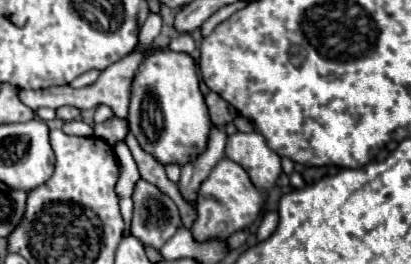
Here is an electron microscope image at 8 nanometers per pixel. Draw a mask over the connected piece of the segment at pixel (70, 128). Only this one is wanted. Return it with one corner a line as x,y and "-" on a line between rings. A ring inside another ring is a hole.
71,120
71,122
65,122
63,128
61,128
65,134
75,134
75,136
91,136
93,134
93,128
81,120

